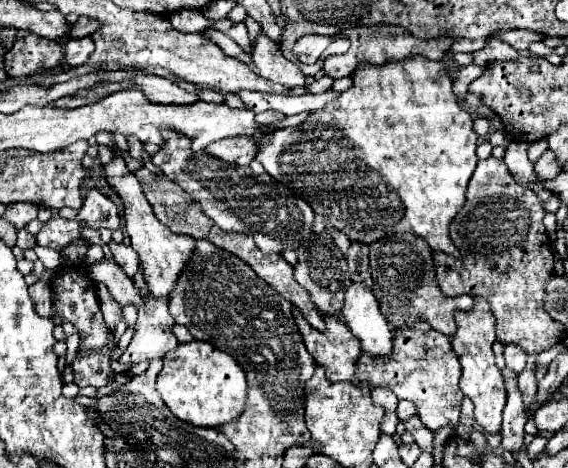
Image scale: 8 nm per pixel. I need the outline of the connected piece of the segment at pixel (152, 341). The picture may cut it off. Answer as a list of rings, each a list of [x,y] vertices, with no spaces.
[[[139,269],[133,275],[133,283],[139,291],[139,295],[145,299],[145,305],[139,309],[137,317],[137,331],[121,355],[121,361],[125,363],[141,363],[141,361],[151,361],[155,357],[163,357],[171,349],[175,349],[179,343],[175,335],[171,333],[171,325],[175,323],[173,317],[169,317],[167,301],[157,299],[151,295],[147,289],[143,269]]]

